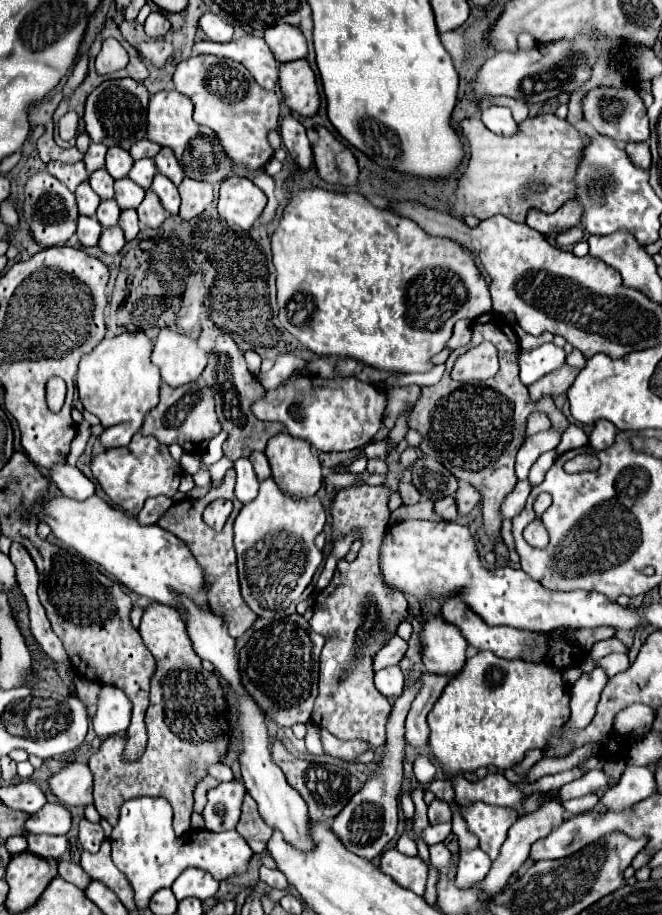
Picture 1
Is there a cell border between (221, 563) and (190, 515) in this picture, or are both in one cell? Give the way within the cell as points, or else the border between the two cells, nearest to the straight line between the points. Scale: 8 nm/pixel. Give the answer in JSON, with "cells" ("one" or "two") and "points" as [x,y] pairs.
{"cells":"one","points":[[202,539]]}

